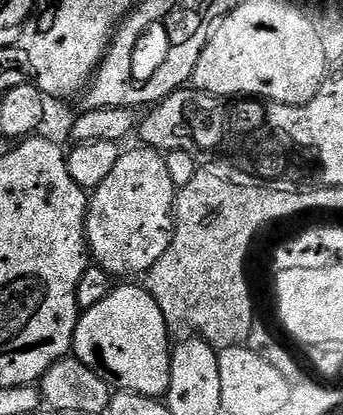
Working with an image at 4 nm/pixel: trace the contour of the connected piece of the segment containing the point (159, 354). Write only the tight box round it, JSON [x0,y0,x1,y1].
[72,286,171,399]

